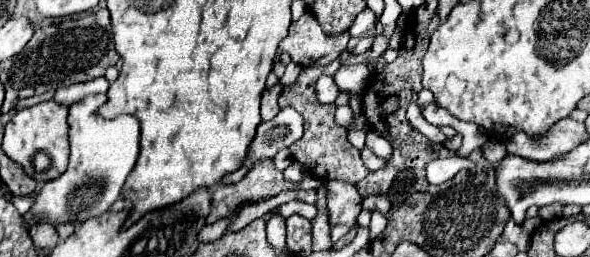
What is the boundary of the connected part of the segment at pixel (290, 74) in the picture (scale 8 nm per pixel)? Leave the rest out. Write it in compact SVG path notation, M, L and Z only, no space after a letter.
M289 62L287 64L287 70L285 70L285 74L279 78L285 86L291 86L295 80L297 80L297 76L299 76L299 72L303 70L303 66L301 64L295 64L295 62Z

